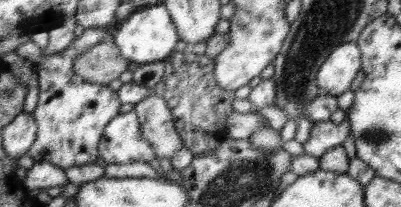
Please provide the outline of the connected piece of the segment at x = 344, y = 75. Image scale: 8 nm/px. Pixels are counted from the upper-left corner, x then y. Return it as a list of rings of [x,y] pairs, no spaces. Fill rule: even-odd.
[[[348,42],[335,47],[319,67],[320,93],[339,96],[348,91],[354,77],[360,71],[360,49],[357,42]]]

